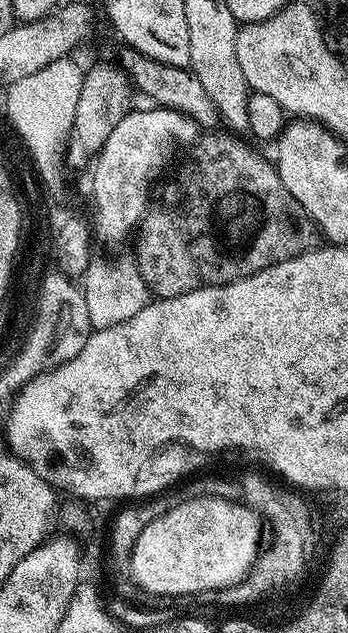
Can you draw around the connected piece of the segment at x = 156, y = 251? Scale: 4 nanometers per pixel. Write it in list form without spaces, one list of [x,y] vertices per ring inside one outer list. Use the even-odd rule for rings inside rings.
[[[204,133],[197,138],[196,142],[191,144],[188,160],[181,165],[176,171],[176,176],[161,189],[155,192],[154,198],[144,210],[140,222],[134,231],[134,240],[136,239],[136,255],[134,254],[134,262],[137,269],[142,273],[142,277],[146,281],[149,292],[156,299],[169,299],[170,297],[178,297],[182,293],[190,293],[197,291],[203,287],[221,287],[223,283],[233,283],[239,279],[250,277],[254,273],[258,273],[267,267],[273,267],[276,263],[286,261],[290,257],[302,254],[303,251],[310,251],[318,243],[318,228],[314,220],[306,213],[306,209],[302,209],[302,205],[298,205],[298,201],[294,201],[294,197],[290,197],[290,189],[286,189],[286,185],[282,185],[282,177],[276,171],[276,164],[271,158],[268,159],[260,151],[255,151],[251,147],[253,144],[247,138],[241,137],[236,133],[226,133],[228,135],[212,135],[216,133]]]

